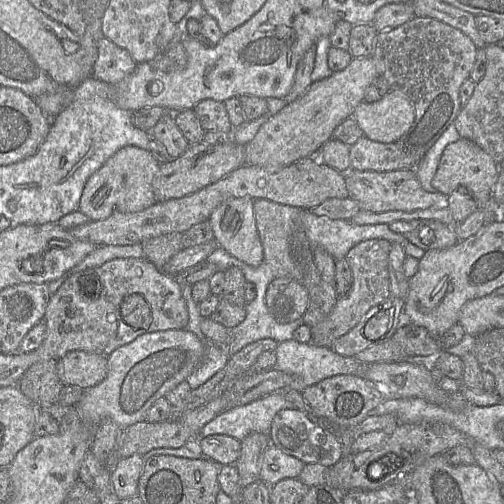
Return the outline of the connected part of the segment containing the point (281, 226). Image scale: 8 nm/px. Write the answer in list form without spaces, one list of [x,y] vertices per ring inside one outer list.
[[[259,198],[254,199],[253,206],[256,227],[263,246],[263,261],[272,267],[275,279],[290,278],[308,290],[309,303],[301,319],[303,324],[315,326],[330,314],[339,296],[335,283],[326,282],[314,263],[313,248],[301,219],[302,209]]]

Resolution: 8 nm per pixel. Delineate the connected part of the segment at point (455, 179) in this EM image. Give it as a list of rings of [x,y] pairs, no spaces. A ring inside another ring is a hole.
[[[460,138],[446,146],[431,185],[437,192],[445,196],[453,192],[458,186],[464,186],[474,197],[478,208],[490,208],[493,199],[493,187],[498,175],[498,163],[488,153],[474,142]]]

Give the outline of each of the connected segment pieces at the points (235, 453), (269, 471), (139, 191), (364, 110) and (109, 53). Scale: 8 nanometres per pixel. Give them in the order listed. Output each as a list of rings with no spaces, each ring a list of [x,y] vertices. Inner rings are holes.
[[[227,435],[199,437],[199,451],[222,465],[235,465],[241,452],[241,441]]]
[[[269,445],[263,455],[260,480],[270,487],[285,478],[298,478],[304,465],[301,460]]]
[[[135,146],[119,149],[89,177],[84,186],[78,210],[90,221],[100,221],[116,212],[139,212],[154,205],[157,201],[152,183],[159,167],[160,163],[149,150]]]
[[[389,91],[379,101],[368,103],[363,100],[356,107],[353,117],[366,137],[381,143],[392,143],[397,142],[412,126],[415,110],[402,92]]]
[[[102,38],[98,42],[98,57],[91,77],[115,85],[127,78],[136,66],[137,63],[126,49]]]

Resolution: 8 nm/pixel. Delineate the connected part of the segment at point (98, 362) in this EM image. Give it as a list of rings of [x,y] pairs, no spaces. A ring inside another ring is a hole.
[[[76,350],[57,361],[57,374],[61,383],[75,385],[83,390],[101,383],[107,376],[108,356]]]

